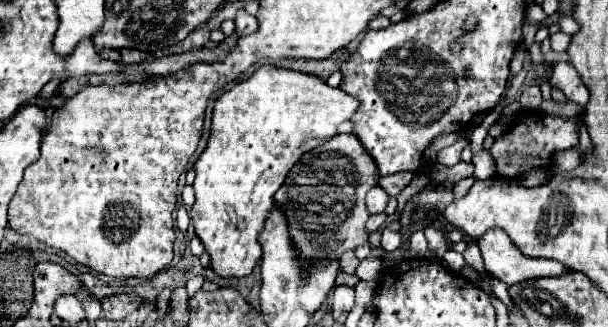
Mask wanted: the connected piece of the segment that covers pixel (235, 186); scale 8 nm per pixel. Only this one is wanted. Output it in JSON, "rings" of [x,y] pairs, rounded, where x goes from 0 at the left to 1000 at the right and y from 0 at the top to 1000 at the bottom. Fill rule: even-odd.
{"rings":[[[444,196],[428,202],[414,220],[408,245],[385,257],[375,281],[355,300],[342,440],[329,483],[319,495],[322,550],[316,569],[322,587],[322,618],[313,642],[319,709],[332,734],[336,758],[345,771],[345,813],[355,838],[368,850],[385,850],[408,844],[414,832],[431,783],[424,722],[434,703],[438,654],[451,636],[451,587],[464,569],[477,514],[497,483],[497,471],[543,428],[553,410],[553,391],[563,373],[576,367],[589,324],[592,306],[566,287],[559,263],[546,269],[526,232],[487,220],[477,208],[454,208]]]}

